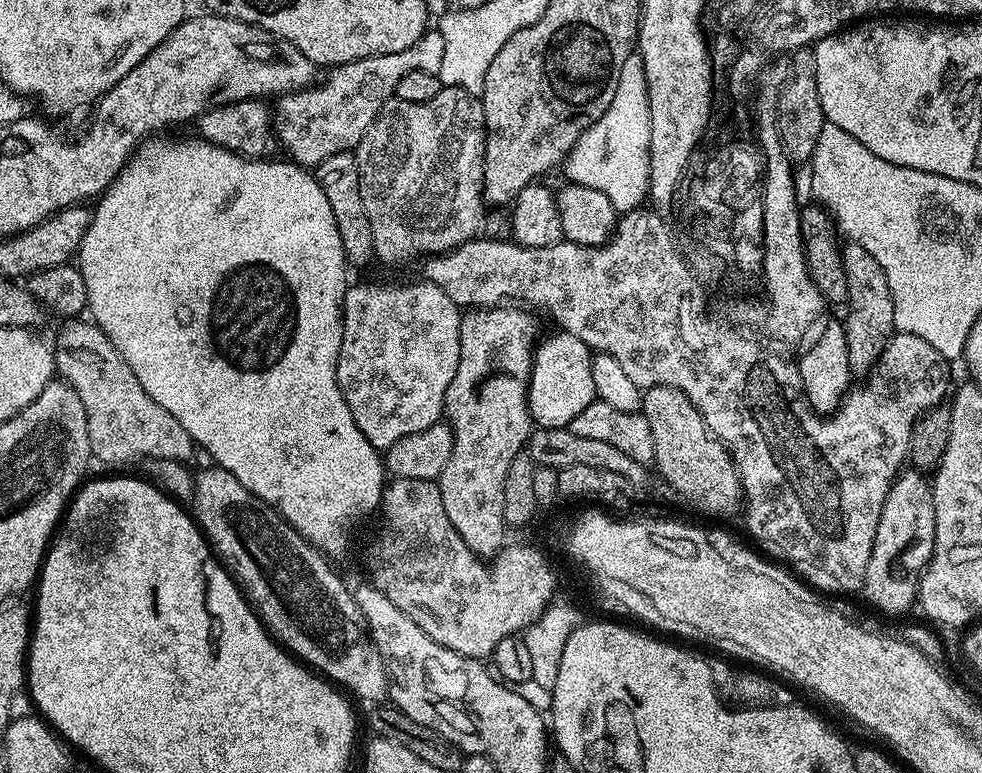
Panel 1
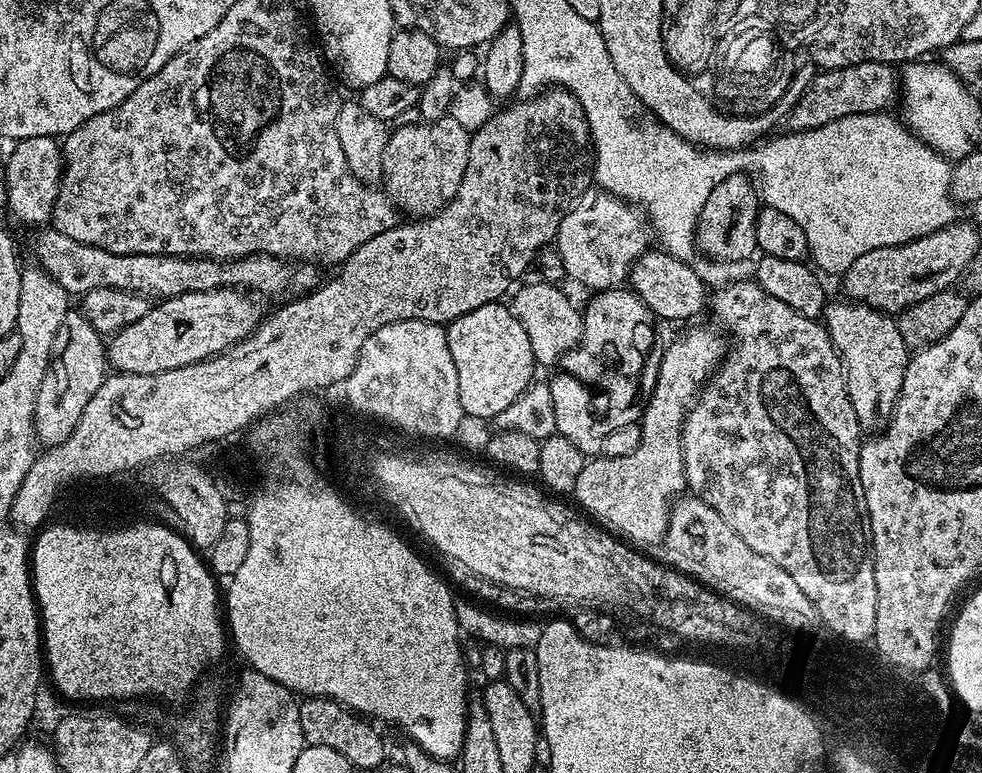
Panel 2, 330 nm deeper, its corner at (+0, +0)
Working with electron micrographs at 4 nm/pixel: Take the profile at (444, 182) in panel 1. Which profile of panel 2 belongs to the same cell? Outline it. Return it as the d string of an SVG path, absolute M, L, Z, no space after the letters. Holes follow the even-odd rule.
M452 114L441 120L415 123L401 123L401 128L389 135L380 175L383 191L401 213L409 212L412 218L427 218L443 210L454 194L458 194L458 186L462 186L466 174L470 132Z

